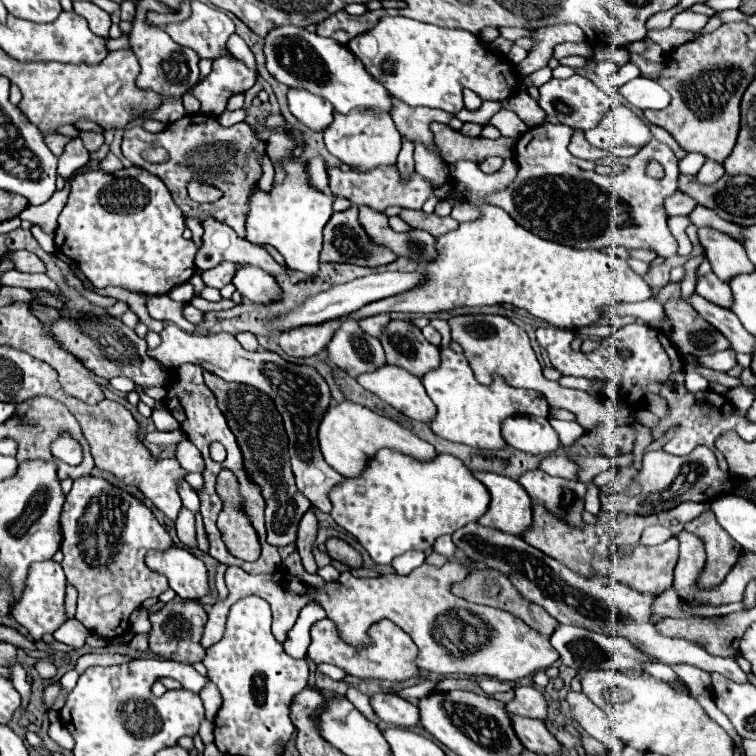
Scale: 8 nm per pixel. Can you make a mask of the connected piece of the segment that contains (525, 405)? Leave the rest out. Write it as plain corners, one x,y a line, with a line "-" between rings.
442,348
442,364
440,368
428,372
422,378
422,384
430,396
430,400
436,404
438,414
430,422
430,428
434,434
438,434
444,440
466,444
472,448
504,448
506,442
502,440
502,420
510,416
542,416
550,414
550,406
540,396
540,392
514,388
504,384
502,380
496,380
490,386
480,384
474,378
474,372
466,360
464,354
456,354
450,348

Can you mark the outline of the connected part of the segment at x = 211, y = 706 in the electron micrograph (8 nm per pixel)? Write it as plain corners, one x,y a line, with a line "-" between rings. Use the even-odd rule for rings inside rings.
208,682
208,686
204,686
204,690
200,692
200,698
202,698
204,706
206,706
206,720
212,722
216,712
220,710
220,704
222,704
222,696
220,696
218,688
212,682

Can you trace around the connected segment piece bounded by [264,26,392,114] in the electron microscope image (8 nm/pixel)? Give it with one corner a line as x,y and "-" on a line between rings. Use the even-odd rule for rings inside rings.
280,26
268,32
266,44
266,68
268,72
288,88
304,88
316,96
328,100
336,112
348,114
352,110
374,110
390,114
392,96
378,82
368,76
364,64
352,56
352,52
332,38
322,38
304,28

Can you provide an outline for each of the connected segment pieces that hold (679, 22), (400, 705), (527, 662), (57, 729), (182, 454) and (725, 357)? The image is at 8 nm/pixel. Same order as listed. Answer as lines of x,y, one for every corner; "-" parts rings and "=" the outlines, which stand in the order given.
680,12
672,20
672,28
676,30
686,30
686,32
698,32
706,26
708,16
704,14
694,14
694,12
=
384,692
374,694
372,708
374,708
376,716
386,724
402,726
402,728
416,728
420,724
418,708
400,696
384,694
=
446,562
442,568
434,568
434,566
422,564
420,568
416,568
414,572
410,572
408,576
382,574
378,578
356,578
350,572
342,572
340,574
340,580
326,582
324,588
310,588
310,586
306,588
296,576
290,576
282,568
276,570
274,574
258,574
258,576
252,576
252,574
244,572
242,568
228,566
228,570
226,570
226,586
228,586
228,592
230,592
228,598
226,600
220,600
216,604
202,605
208,616
202,644
204,644
204,648
216,644
224,636
224,624
226,624
226,618
228,618
228,612
230,612
232,604
236,604
240,598
244,598
248,594
256,594
256,596
264,598
270,604
270,608
272,608
272,618
274,618
274,622
272,622
272,634
276,636
276,640
280,640
280,644
284,644
286,634
294,626
300,608
308,600
316,600
316,602
320,602
324,606
326,616
338,626
340,636
346,642
354,644
354,646
366,646
370,642
366,630
374,622
378,622
382,618
392,620
404,632
408,632
412,636
412,640
416,642
416,646
420,648
420,654
418,654
416,664
424,672
434,672
434,674
440,674
440,676
448,676
448,674
468,674
468,676
474,676
474,678
476,676
492,676
492,678
498,678
498,680
512,682
512,680
520,680
520,678
532,676
538,670
550,668
558,660
558,652
552,648
552,644
550,644
550,640
546,636
534,632
520,618
516,618
516,616
512,616
512,614
508,614
504,610
490,608
490,606
480,606
480,604
472,604
472,602
468,602
468,600
452,594
452,586
458,584
458,582
462,582
468,576
468,572
470,572
470,568
466,564
460,564
460,562
=
52,720
52,722
50,722
48,736
50,736
56,744
60,744
62,748
66,748
66,750
72,750
72,748
74,748
74,740
72,740
70,732
60,724
60,720
=
188,440
180,442
176,450
178,450
178,452
176,452
176,458
180,460
180,466
182,466
184,470
188,470
188,472
198,472
198,474
204,472
204,460
202,460
200,452
198,452
=
732,348
724,350
724,352
702,356
702,358
698,358
698,362
700,362
700,366
712,368
712,370
720,370
720,372
728,372
730,368
734,368
738,364
736,352
732,352

